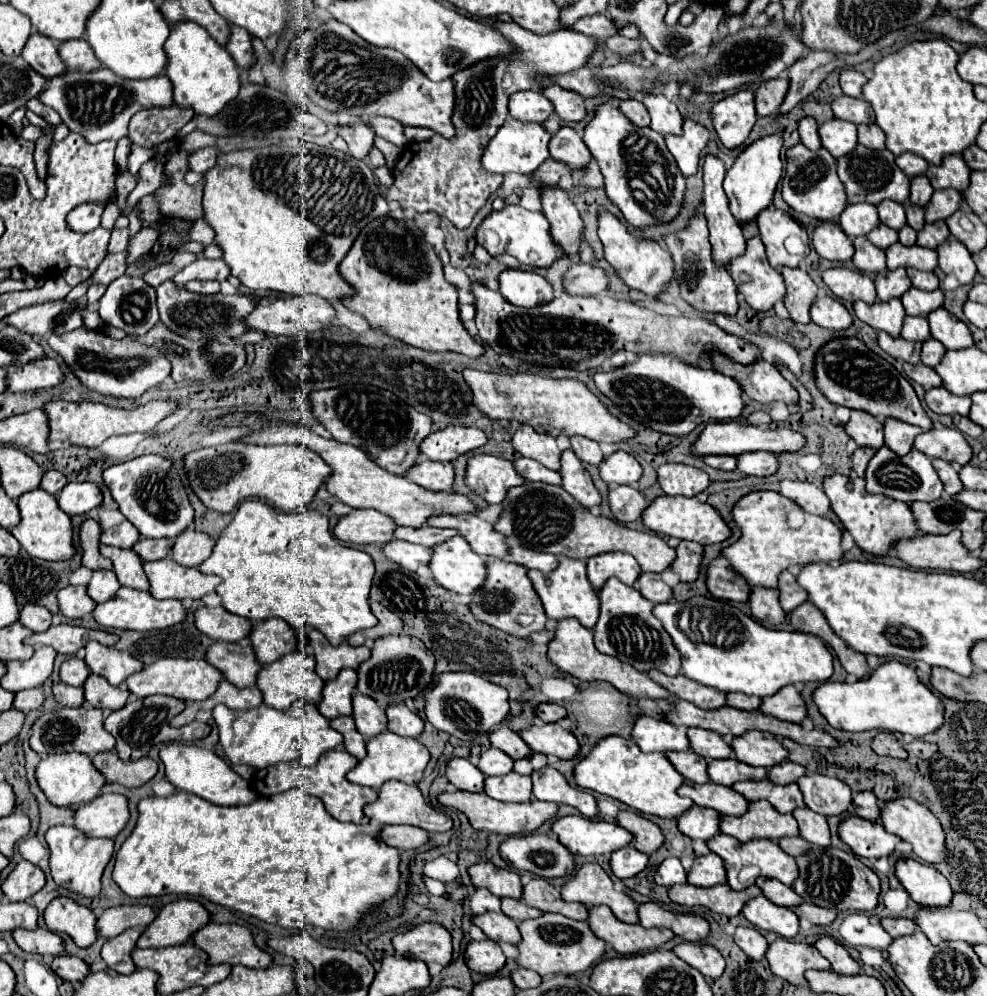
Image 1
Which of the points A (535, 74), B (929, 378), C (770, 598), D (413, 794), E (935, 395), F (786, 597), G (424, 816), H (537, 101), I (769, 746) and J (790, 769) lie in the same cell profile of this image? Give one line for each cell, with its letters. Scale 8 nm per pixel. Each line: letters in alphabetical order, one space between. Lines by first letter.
A
B
C
D G
E
F
H
I
J

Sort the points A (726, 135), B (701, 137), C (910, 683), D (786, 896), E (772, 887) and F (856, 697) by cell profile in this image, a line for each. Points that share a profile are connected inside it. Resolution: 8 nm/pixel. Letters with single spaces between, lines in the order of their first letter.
A
B
C F
D E

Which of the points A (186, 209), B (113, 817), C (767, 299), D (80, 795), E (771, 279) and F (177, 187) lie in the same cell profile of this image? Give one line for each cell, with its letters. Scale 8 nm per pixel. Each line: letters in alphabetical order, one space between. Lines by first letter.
A F
B
C E
D

